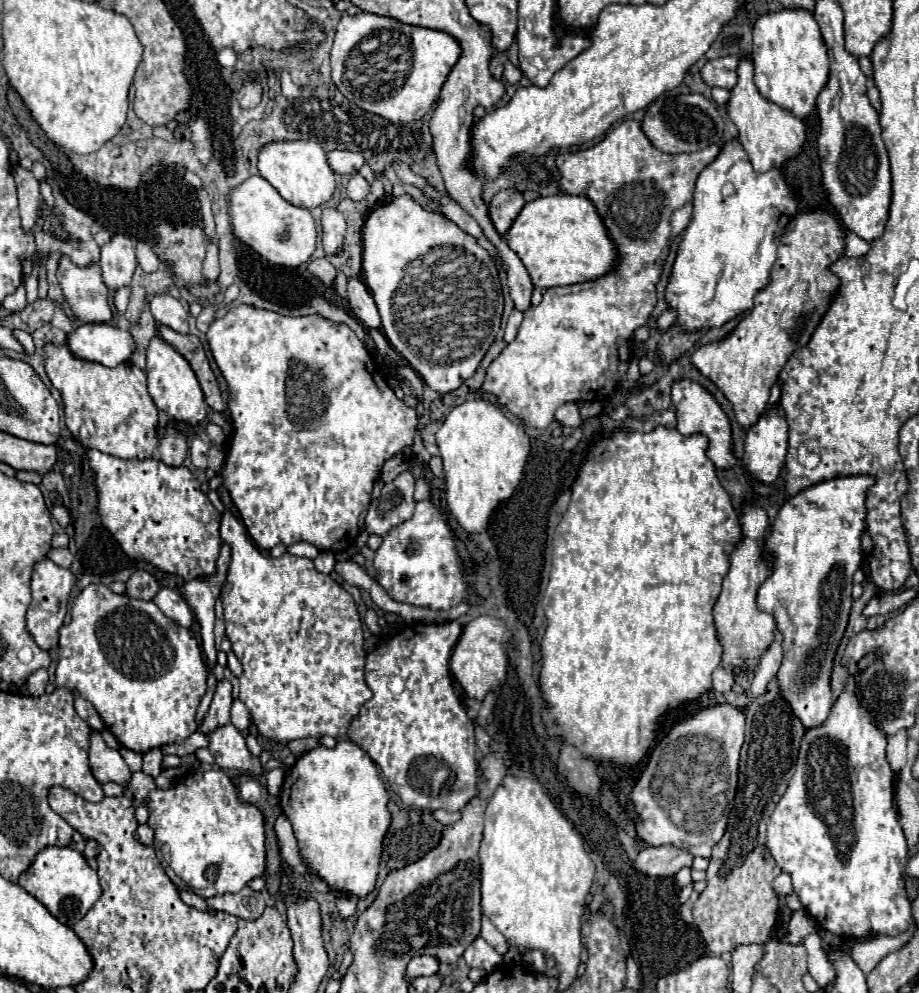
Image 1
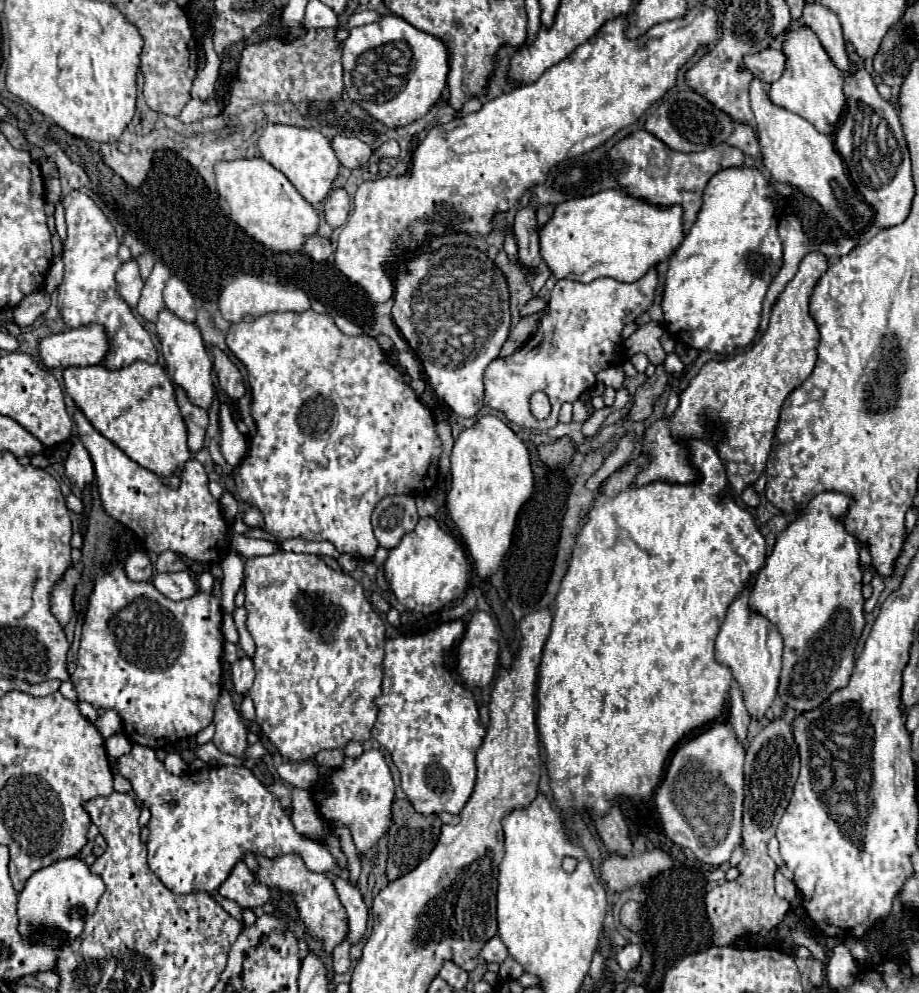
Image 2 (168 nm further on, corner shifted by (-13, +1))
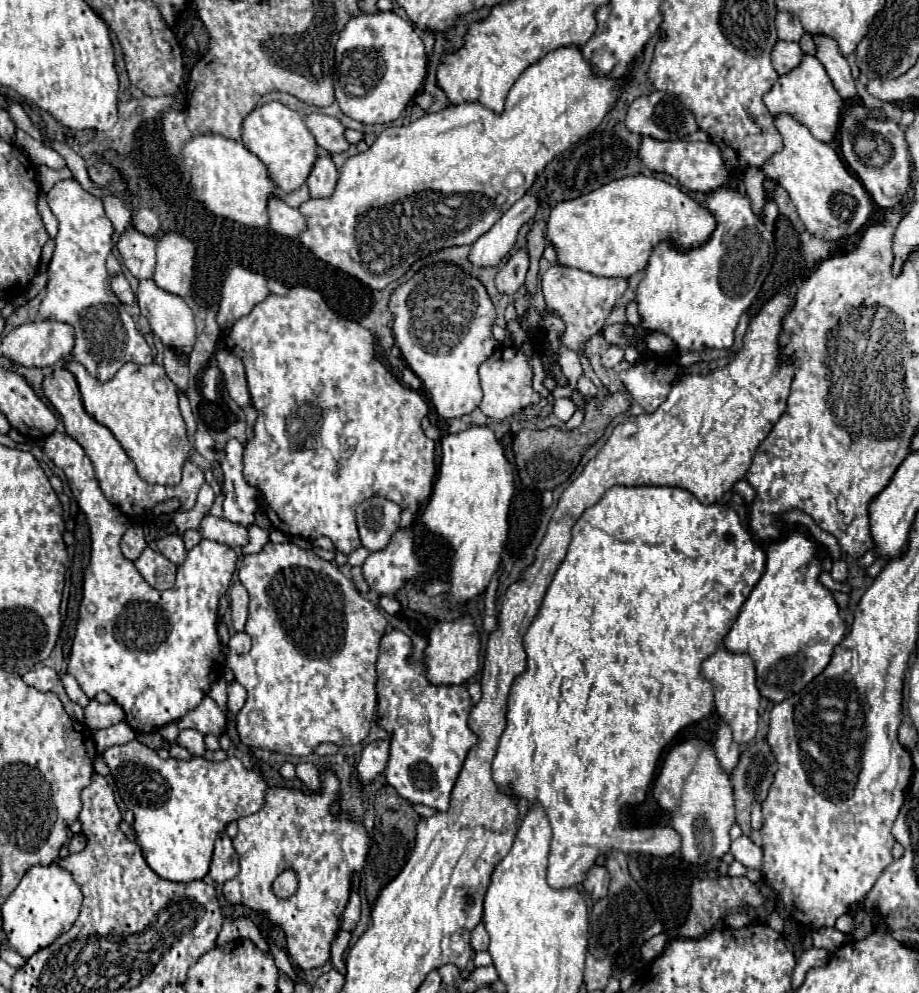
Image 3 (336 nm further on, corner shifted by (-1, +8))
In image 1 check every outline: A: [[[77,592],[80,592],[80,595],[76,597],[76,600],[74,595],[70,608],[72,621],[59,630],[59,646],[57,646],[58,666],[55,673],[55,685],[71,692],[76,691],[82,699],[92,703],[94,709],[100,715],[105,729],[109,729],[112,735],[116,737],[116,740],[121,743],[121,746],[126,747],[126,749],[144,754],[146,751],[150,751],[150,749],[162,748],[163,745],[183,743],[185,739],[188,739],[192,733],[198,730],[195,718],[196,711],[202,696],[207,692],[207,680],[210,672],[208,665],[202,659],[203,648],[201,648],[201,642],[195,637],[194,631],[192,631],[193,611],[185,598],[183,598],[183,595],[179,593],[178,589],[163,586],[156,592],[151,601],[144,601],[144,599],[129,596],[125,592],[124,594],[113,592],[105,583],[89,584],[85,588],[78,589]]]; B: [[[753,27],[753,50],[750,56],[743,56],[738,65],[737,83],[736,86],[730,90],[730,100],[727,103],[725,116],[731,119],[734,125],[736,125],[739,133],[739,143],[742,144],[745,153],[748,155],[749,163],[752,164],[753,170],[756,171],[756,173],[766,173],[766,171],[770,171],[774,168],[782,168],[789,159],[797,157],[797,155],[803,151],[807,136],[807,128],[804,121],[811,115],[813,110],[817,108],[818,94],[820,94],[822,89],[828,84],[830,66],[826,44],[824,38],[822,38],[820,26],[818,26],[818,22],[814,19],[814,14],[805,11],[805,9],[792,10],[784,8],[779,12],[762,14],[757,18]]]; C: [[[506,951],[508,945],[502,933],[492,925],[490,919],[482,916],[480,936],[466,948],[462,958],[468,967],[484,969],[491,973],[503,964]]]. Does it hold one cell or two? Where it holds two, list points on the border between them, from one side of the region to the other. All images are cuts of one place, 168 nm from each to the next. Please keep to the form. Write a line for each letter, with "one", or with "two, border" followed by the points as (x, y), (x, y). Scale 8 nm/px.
A: two, border (151, 601), (168, 617), (182, 626), (191, 628)
B: two, border (750, 56), (753, 82), (757, 90), (770, 102), (789, 110), (803, 121)
C: two, border (480, 936), (492, 947), (503, 955)

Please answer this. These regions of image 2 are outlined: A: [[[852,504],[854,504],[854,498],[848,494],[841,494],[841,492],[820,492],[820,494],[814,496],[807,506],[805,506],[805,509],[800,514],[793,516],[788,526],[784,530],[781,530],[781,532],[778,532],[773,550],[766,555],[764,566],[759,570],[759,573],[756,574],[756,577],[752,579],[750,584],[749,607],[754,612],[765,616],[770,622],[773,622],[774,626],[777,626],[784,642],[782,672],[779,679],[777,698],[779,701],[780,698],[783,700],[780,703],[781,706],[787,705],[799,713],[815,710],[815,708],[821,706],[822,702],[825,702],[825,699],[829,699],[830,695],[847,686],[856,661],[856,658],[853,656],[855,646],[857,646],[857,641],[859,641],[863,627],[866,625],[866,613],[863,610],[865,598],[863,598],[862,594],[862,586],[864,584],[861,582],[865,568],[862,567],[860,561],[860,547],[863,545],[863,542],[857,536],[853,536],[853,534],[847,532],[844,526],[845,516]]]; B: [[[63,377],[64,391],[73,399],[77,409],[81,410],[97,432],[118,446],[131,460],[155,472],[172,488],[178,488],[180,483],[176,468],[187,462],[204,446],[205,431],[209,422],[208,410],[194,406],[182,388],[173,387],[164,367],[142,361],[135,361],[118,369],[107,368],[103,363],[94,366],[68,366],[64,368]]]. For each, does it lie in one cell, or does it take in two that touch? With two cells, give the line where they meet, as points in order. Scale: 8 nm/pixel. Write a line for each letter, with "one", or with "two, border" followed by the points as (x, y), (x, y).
A: one
B: two, border (176, 389), (174, 391), (175, 401), (186, 428), (186, 445), (192, 456)

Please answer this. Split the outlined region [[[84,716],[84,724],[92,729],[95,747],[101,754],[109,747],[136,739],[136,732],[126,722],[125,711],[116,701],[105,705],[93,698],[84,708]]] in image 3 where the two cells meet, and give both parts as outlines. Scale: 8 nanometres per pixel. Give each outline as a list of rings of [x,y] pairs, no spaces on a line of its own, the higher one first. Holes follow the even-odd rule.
[[[94,698],[84,708],[86,726],[92,730],[112,727],[120,721],[126,720],[125,711],[116,701],[110,701],[106,705],[98,703]]]
[[[126,720],[120,721],[112,727],[100,730],[92,730],[95,747],[103,754],[105,750],[114,745],[123,745],[136,739],[136,732],[128,725]]]

